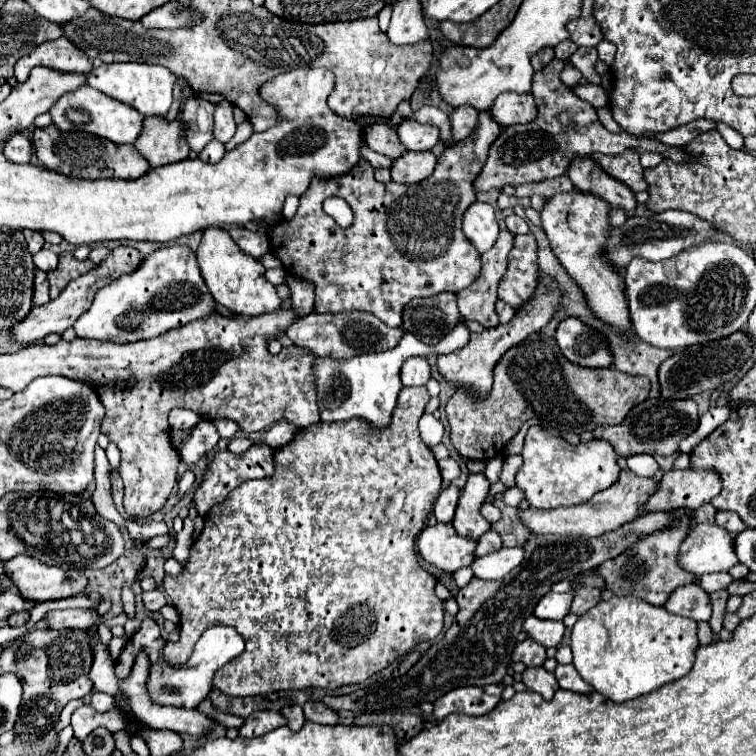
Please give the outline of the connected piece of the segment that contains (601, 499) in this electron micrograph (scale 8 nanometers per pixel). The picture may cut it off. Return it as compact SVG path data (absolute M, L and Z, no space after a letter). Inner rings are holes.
M623 469L617 485L611 485L605 491L595 493L593 499L575 505L575 507L555 507L549 511L539 511L539 509L519 509L519 517L529 527L533 533L553 533L553 535L575 535L575 537L597 537L601 533L613 531L621 527L627 521L637 519L639 515L645 513L645 503L657 493L659 483L653 477L639 477L631 469Z

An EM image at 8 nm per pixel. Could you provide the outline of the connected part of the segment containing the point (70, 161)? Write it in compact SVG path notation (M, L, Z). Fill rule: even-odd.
M55 125L41 127L33 131L35 155L45 169L67 177L79 179L101 179L101 177L119 177L119 179L137 179L147 169L149 163L137 153L133 145L115 145L109 139L101 139L97 135L85 131L61 131Z

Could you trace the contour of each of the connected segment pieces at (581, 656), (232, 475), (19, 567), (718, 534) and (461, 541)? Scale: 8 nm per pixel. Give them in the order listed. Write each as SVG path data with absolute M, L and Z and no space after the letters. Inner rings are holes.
M611 597L609 601L599 601L591 607L573 627L571 633L571 649L573 649L573 665L577 673L593 685L593 689L615 703L625 703L647 695L655 689L661 689L667 683L673 683L685 677L695 661L697 649L697 623L685 617L671 615L665 607L655 607L637 597Z
M253 445L247 453L243 455L233 455L231 451L217 451L213 455L213 459L209 461L207 473L203 477L203 483L199 485L199 489L195 491L195 505L199 515L203 517L213 505L225 501L225 497L243 481L249 479L263 479L263 477L271 477L273 475L273 449L267 445Z
M17 555L3 565L5 575L19 589L21 597L35 603L79 595L87 585L87 579L81 571L71 569L65 573L63 569L45 565L29 555Z
M697 523L691 527L689 535L681 543L679 549L679 565L693 573L693 575L705 575L705 573L715 573L715 571L729 571L733 565L737 565L737 553L733 551L733 539L735 535L719 527L717 523Z
M437 523L435 527L425 527L421 531L421 535L417 537L417 549L421 553L421 557L435 565L437 569L441 571L457 571L459 567L465 567L465 565L471 565L473 559L475 559L475 547L477 547L477 541L473 541L471 537L461 537L451 523Z

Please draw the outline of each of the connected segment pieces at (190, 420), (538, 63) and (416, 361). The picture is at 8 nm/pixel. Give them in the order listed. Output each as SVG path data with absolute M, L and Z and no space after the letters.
M173 409L169 413L169 425L171 429L191 429L199 423L201 419L193 413L193 411L185 411L185 409Z
M543 47L543 49L539 49L539 51L531 57L531 65L533 65L533 69L537 71L537 69L541 69L543 65L547 65L551 59L553 59L553 47Z
M409 357L401 367L403 385L425 385L431 377L431 365L425 357Z

